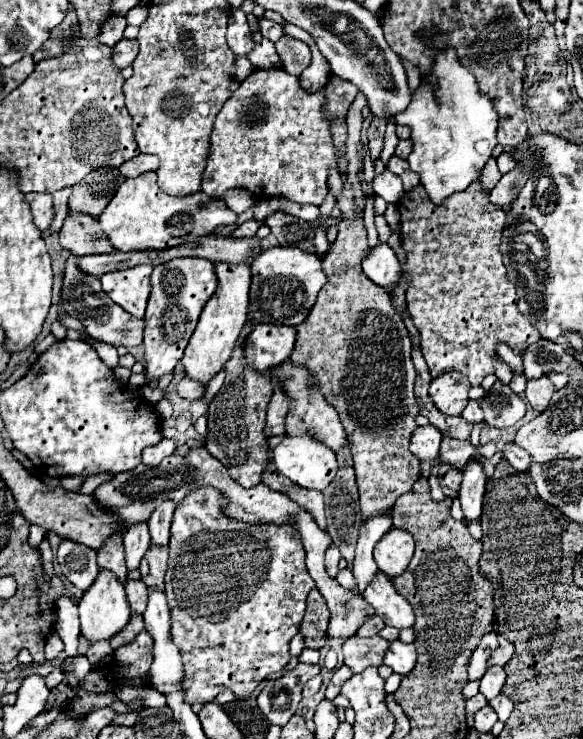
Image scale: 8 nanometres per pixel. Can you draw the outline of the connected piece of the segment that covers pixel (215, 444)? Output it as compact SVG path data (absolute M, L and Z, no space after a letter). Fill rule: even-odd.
M252 321L246 323L246 329L238 339L232 359L224 365L228 375L222 389L210 401L206 433L206 449L224 467L228 467L232 479L246 489L260 483L264 463L268 463L268 443L262 429L266 423L266 407L272 397L270 375L252 371L252 367L248 367L248 363L244 363L244 357L240 355L240 343L244 343L244 335L248 335L248 329L252 329Z

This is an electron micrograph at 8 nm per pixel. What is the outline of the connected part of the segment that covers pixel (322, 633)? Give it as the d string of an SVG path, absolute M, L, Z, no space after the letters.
M310 591L306 615L300 625L300 629L304 633L306 647L320 649L326 645L328 619L330 619L330 611L328 611L328 605L324 603L324 597L320 595L320 591Z

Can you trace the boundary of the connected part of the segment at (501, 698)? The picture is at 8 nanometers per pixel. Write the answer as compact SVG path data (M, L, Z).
M498 695L498 697L494 697L492 701L490 701L490 705L494 707L494 711L498 713L498 719L500 721L506 721L508 717L510 717L510 713L512 713L512 701L506 697L506 695Z

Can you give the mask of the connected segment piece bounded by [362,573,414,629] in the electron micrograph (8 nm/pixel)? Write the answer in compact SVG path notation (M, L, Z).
M378 573L372 583L366 587L362 599L376 611L376 615L392 627L412 627L414 623L414 611L410 603L400 597L390 581L388 575Z

